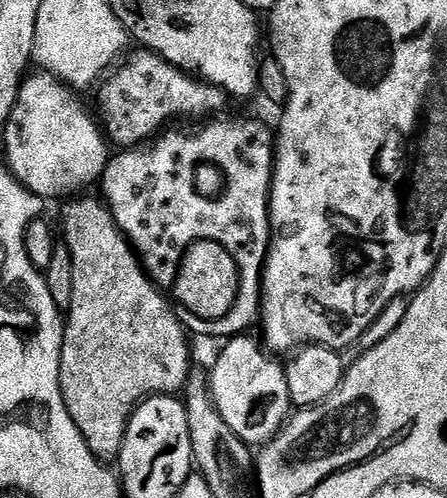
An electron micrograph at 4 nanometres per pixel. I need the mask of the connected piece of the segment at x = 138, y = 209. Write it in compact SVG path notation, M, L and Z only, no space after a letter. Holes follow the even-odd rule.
M242 118L239 122L214 122L218 120L206 120L198 126L195 130L174 130L175 128L167 129L165 132L159 133L153 140L147 141L145 144L139 144L133 148L122 148L117 151L118 155L111 157L106 163L104 172L100 179L100 191L101 197L104 199L107 208L112 212L112 216L116 220L116 224L122 230L122 235L130 241L131 246L134 248L135 254L138 256L139 262L142 263L142 267L146 269L150 279L153 280L156 286L162 290L168 290L173 287L176 281L176 270L178 270L178 264L182 258L188 260L188 254L192 248L196 246L202 246L202 244L208 244L208 246L216 246L224 252L225 260L232 260L234 265L234 272L238 274L239 290L237 292L237 300L233 309L228 315L224 316L218 321L204 321L198 317L194 317L190 312L182 310L177 313L178 319L187 331L191 335L206 336L208 338L222 338L221 340L229 340L235 336L245 333L246 328L254 325L259 321L261 315L261 292L262 292L262 270L266 263L267 252L270 248L270 185L274 179L274 143L276 141L275 135L262 122L249 122L248 119ZM198 160L218 160L222 164L222 168L226 170L228 174L228 192L226 196L220 200L220 204L206 204L206 200L198 200L198 198L192 198L192 166L198 162ZM244 202L250 204L256 204L253 210L243 210Z

